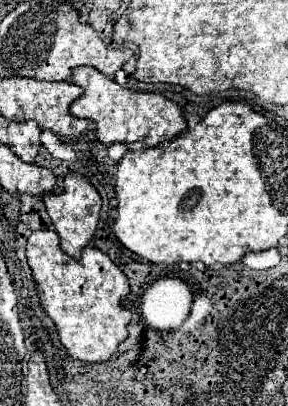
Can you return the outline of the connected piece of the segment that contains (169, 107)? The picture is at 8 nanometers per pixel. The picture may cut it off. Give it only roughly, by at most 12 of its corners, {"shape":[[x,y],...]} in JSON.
{"shape":[[93,67],[73,71],[71,115],[103,143],[159,145],[187,129],[183,109],[121,87]]}

